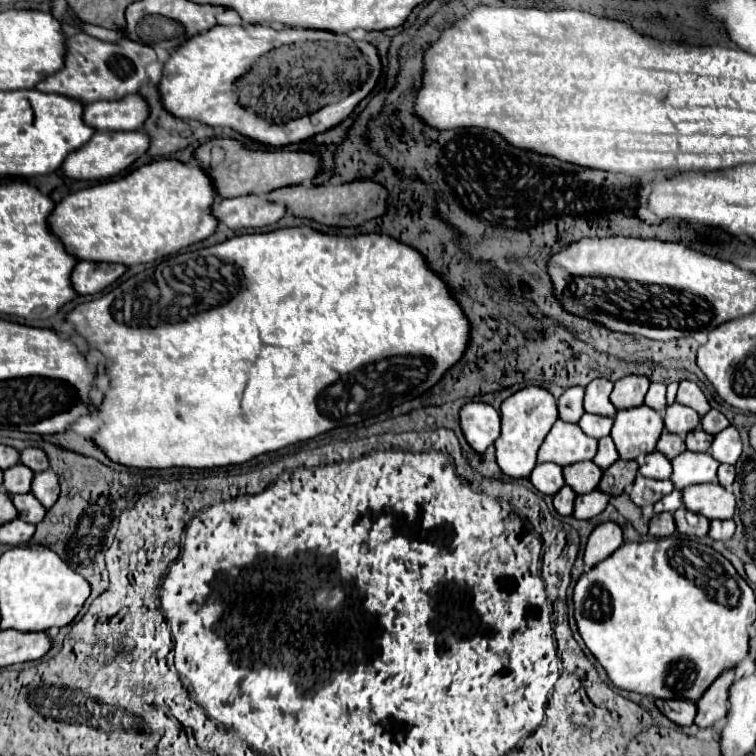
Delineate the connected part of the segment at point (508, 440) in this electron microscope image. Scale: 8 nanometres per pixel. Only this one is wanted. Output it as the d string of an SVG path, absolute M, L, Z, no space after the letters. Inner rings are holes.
M524 387L512 397L508 397L502 403L500 409L502 415L502 435L496 439L496 463L500 465L502 473L508 477L530 477L534 465L536 465L536 453L542 445L544 437L552 429L552 425L558 421L558 409L556 399L542 387Z

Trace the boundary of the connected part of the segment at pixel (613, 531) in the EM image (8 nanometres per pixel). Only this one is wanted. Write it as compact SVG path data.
M604 521L604 523L596 525L586 543L586 553L584 553L586 569L594 567L596 563L600 563L608 555L612 555L618 549L618 545L622 545L622 543L624 543L622 529L616 521Z

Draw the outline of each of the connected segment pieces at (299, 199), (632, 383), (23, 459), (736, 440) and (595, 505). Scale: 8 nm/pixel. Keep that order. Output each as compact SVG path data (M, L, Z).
M352 181L344 185L316 185L310 189L304 185L282 187L282 189L268 193L266 199L270 203L286 205L296 217L310 219L308 215L316 215L316 221L326 227L358 227L364 221L370 221L386 213L386 195L388 191L382 189L382 185L374 181Z
M628 375L614 383L614 391L612 391L610 399L616 409L638 407L644 403L644 395L646 395L648 387L650 387L650 381L646 377Z
M28 447L20 453L20 463L26 465L28 469L32 469L34 473L42 473L46 471L50 465L48 465L48 457L42 449L36 449L36 447Z
M726 427L724 431L720 431L718 435L714 435L714 441L712 441L712 447L710 447L710 453L714 459L718 459L720 463L730 463L730 465L736 465L736 461L740 459L742 455L742 439L740 439L740 433L736 427Z
M594 491L594 493L586 493L586 495L578 495L574 501L574 517L576 519L592 519L598 513L604 511L604 507L608 505L608 495L602 491Z

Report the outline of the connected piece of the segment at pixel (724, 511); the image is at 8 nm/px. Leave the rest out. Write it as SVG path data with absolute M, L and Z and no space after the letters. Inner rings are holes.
M718 483L690 485L682 493L686 509L700 513L708 519L732 519L734 515L736 509L734 495Z

